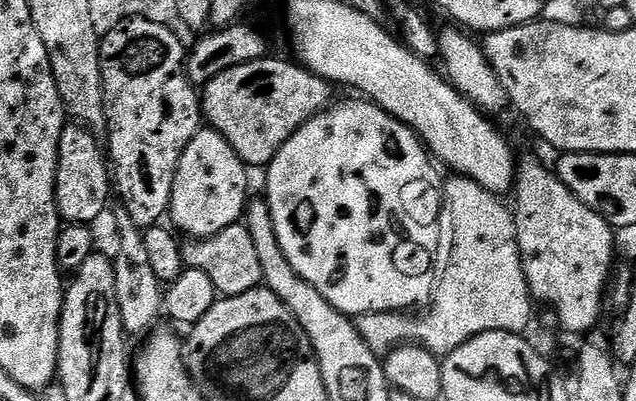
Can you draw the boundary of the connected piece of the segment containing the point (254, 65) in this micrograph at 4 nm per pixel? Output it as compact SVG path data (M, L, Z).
M266 58L263 60L252 60L246 64L235 66L231 70L223 70L211 82L203 86L203 95L201 96L201 111L208 127L214 128L239 154L239 158L250 169L264 169L275 158L275 154L295 134L303 125L307 123L312 116L318 116L330 107L334 99L334 85L322 76L317 76L310 72L308 68L300 63L288 64L285 60L272 60Z

